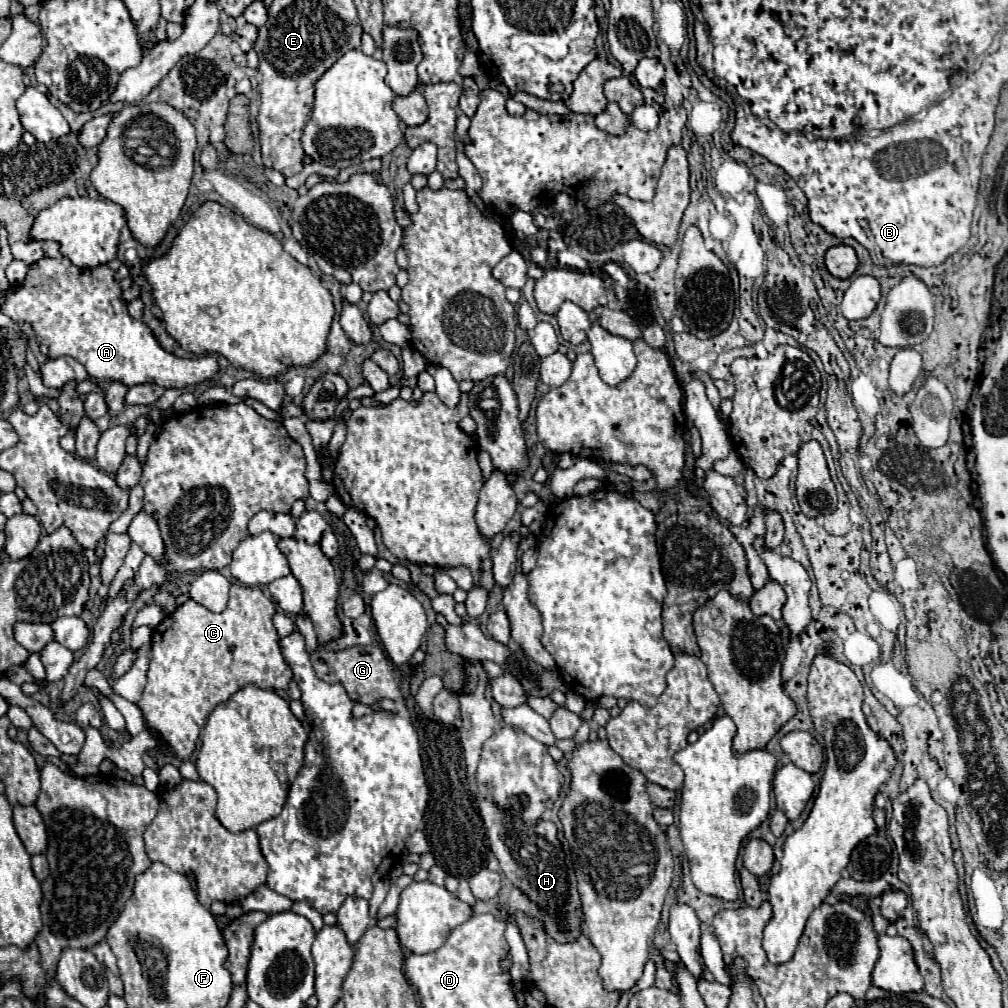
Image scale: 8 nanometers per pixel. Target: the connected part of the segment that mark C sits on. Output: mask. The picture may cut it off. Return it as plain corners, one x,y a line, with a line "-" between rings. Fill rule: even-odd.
234,583
230,587
230,601
226,611
212,613
204,605
198,605
196,601
190,599
184,605
180,605
174,613
170,613
154,629
146,687
136,705
142,711
150,733
154,737
158,733
160,735
158,739
168,743
182,761
186,761
194,753
200,729
204,727
210,711
218,703
226,701
232,693
242,689
246,683
256,683
262,689
274,689
274,691
288,689
294,675
280,653
280,637
272,621
274,613
276,605
262,593
260,587
242,587

